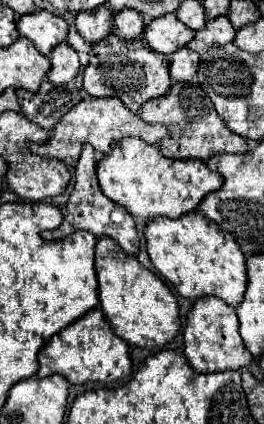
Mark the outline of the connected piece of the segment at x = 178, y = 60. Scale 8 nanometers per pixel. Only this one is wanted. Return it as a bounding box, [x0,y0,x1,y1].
[169,47,199,81]

